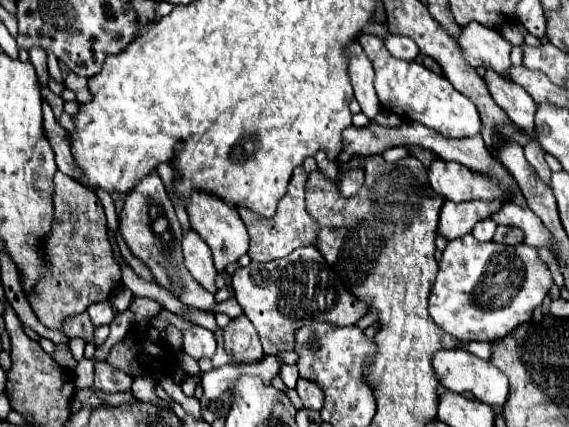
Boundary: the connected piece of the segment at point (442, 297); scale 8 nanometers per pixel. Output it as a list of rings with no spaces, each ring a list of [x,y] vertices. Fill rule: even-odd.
[[[467,234],[459,240],[451,240],[443,250],[439,274],[429,296],[429,314],[439,328],[461,342],[493,342],[507,336],[519,324],[531,320],[533,310],[543,302],[551,286],[553,276],[547,264],[539,260],[535,248],[527,244],[503,246],[497,242],[477,242],[471,234]]]

